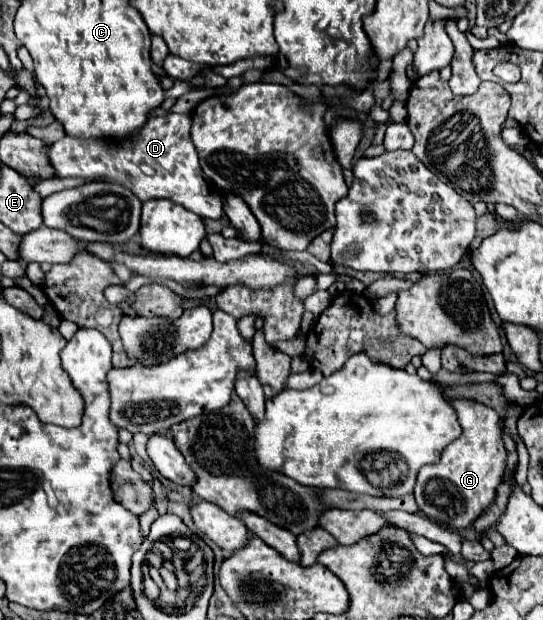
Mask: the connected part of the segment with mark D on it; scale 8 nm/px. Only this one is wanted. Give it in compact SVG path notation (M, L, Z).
M163 114L153 116L143 126L143 130L125 142L105 142L105 140L77 140L65 136L55 142L55 154L51 156L53 168L59 178L105 178L113 184L129 188L141 202L151 198L167 198L183 204L187 210L199 214L201 218L221 220L223 204L221 192L205 178L195 146L189 136L191 118L187 114Z

